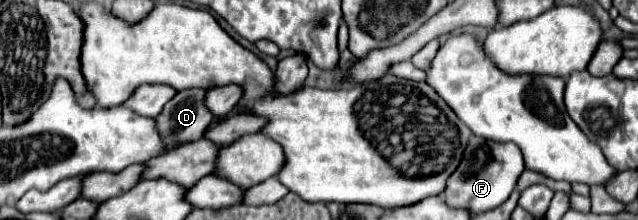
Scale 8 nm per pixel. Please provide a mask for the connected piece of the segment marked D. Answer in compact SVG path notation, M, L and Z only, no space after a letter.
M207 89L179 91L155 119L167 149L175 149L203 137L203 131L213 121L213 115L205 105L205 93Z

